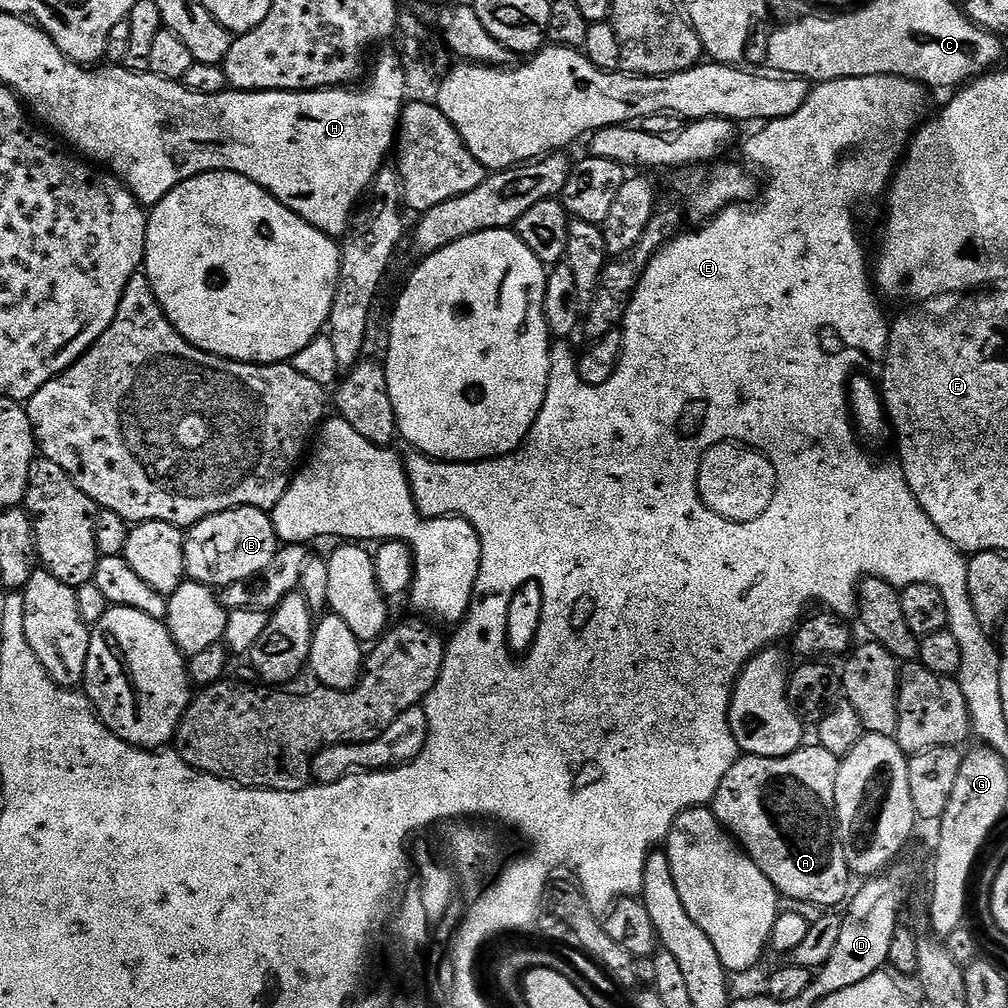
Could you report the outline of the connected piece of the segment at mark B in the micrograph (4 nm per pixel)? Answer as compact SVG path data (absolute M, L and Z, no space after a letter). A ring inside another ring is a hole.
M231 508L214 514L187 529L184 538L184 570L189 580L197 580L213 590L263 577L278 547L272 517L263 508Z

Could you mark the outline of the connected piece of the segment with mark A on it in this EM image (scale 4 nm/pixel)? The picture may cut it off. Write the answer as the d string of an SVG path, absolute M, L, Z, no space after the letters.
M815 742L809 743L807 746L801 746L794 754L779 756L773 760L765 756L741 755L740 759L734 762L734 766L730 766L726 778L722 778L722 786L718 786L710 805L712 813L716 815L716 821L743 848L746 855L756 863L758 870L762 870L762 874L766 874L768 883L776 887L777 893L783 899L785 896L786 899L797 900L800 904L817 904L818 907L824 908L820 910L835 909L832 908L835 904L841 903L840 905L843 905L850 896L850 888L848 892L848 880L850 881L848 863L846 862L844 847L840 841L840 833L836 831L836 779L838 778L840 761L841 757L830 754L830 750L826 750L821 744Z

